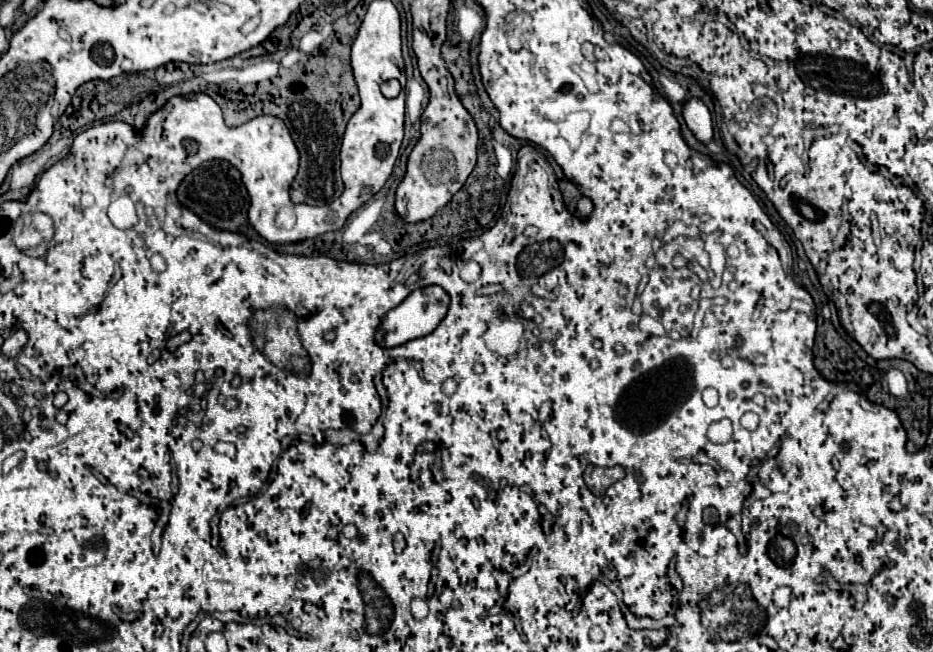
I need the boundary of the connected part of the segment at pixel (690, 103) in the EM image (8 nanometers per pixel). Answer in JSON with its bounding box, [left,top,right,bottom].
[683,98,713,144]

